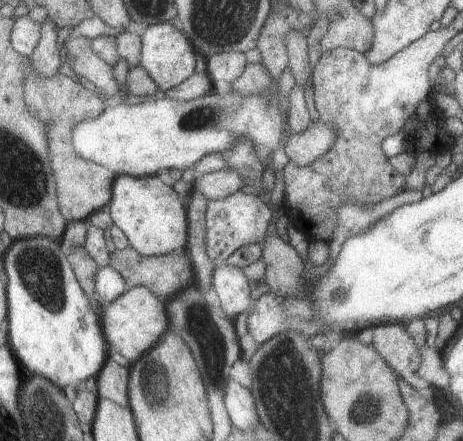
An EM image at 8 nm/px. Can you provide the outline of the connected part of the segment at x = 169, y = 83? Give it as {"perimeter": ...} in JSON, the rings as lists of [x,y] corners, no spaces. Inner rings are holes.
{"perimeter":[[[165,22],[165,24],[145,28],[145,32],[143,32],[143,64],[141,66],[151,76],[151,80],[155,80],[155,84],[159,86],[159,92],[167,92],[167,90],[175,88],[177,84],[183,84],[183,80],[187,80],[189,76],[195,74],[195,64],[197,64],[197,58],[195,58],[193,44],[173,24]]]}

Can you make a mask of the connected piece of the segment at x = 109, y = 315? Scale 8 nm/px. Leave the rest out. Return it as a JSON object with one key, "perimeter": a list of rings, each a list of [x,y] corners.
{"perimeter":[[[145,286],[131,288],[127,294],[123,294],[111,306],[105,308],[103,328],[105,328],[105,336],[109,340],[109,350],[119,352],[125,360],[135,364],[141,356],[145,356],[151,350],[151,346],[165,332],[165,328],[167,328],[165,306],[149,288],[145,288]]]}

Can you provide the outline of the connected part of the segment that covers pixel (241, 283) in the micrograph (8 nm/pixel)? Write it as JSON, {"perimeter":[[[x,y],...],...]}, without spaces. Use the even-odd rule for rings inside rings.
{"perimeter":[[[217,264],[213,272],[213,288],[219,296],[221,310],[225,316],[235,318],[241,312],[251,312],[255,300],[249,298],[251,294],[251,284],[249,278],[243,274],[241,268],[227,266],[227,264]]]}

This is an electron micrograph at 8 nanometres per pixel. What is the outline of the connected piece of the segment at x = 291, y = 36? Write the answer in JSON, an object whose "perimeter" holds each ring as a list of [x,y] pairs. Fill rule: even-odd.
{"perimeter":[[[289,32],[287,34],[287,56],[289,56],[289,70],[293,72],[293,78],[299,88],[305,90],[305,86],[311,82],[311,72],[309,68],[309,46],[307,46],[307,36],[299,32]]]}

